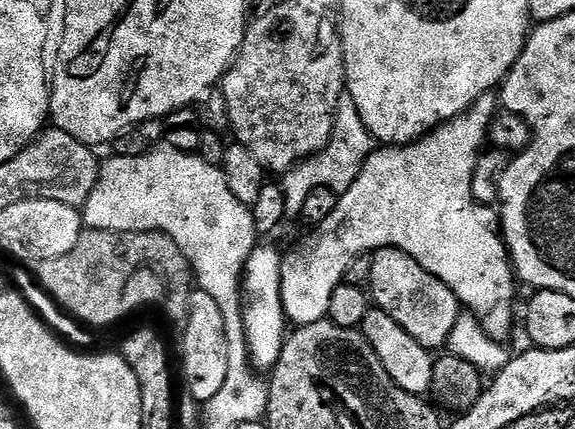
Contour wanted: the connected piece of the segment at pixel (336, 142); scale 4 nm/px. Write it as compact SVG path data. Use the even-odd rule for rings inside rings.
M344 95L339 100L339 110L335 113L335 130L326 147L315 156L300 161L294 169L289 169L282 174L281 184L285 191L285 207L287 208L288 218L298 218L302 214L305 199L309 199L309 195L313 191L317 191L317 187L328 185L331 178L327 177L353 179L357 175L361 175L361 167L367 162L376 145L377 142L365 127L365 123L361 123L357 103L353 103L350 95Z

